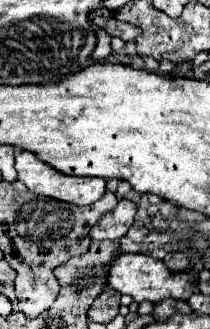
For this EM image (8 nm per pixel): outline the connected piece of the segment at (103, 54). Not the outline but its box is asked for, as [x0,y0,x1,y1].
[92,29,112,61]

